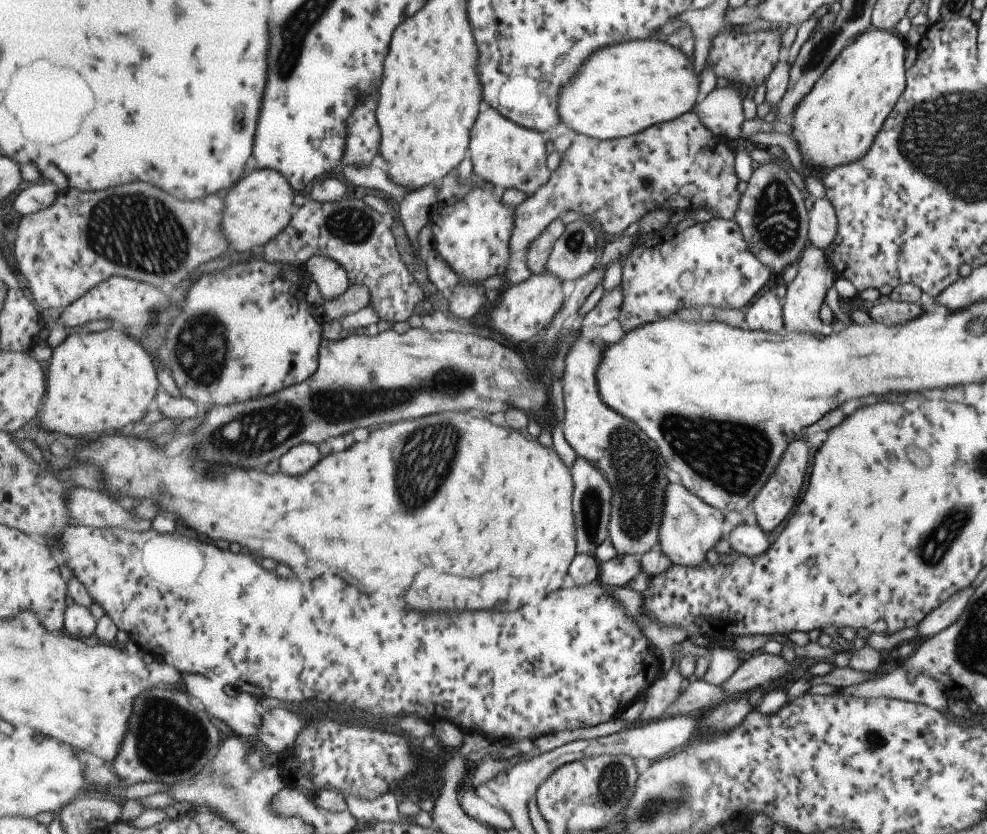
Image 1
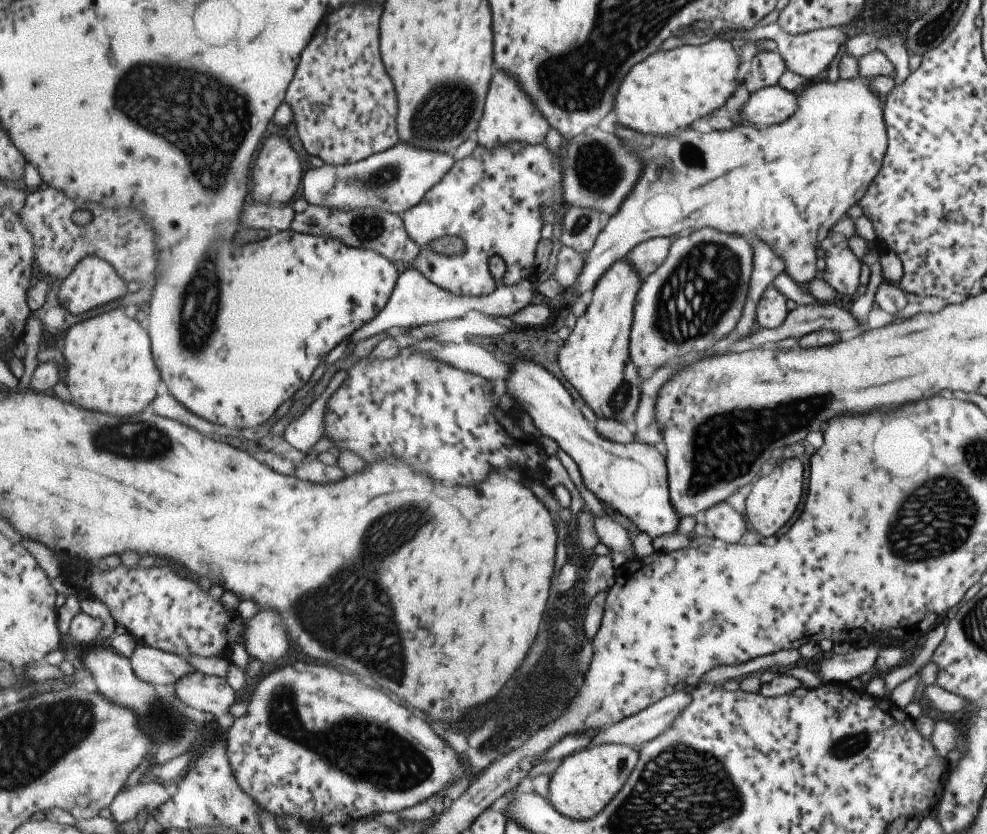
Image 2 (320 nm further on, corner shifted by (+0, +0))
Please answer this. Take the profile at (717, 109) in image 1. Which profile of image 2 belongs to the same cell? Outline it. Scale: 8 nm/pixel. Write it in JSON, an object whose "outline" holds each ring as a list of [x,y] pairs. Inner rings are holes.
{"outline":[[[777,85],[765,87],[750,94],[741,122],[759,124],[759,126],[771,126],[782,123],[796,111],[797,92],[788,91]]]}

